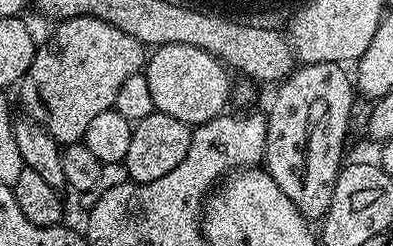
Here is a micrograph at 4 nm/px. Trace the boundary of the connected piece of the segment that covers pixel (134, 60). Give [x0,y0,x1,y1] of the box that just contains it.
[19,17,146,147]

